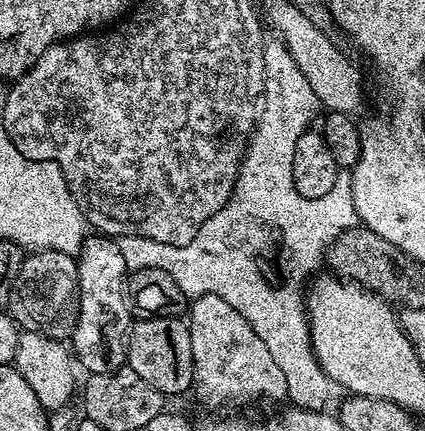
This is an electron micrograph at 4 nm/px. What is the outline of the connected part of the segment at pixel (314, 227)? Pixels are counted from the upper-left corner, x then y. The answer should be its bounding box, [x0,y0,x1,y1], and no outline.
[117,39,360,412]

